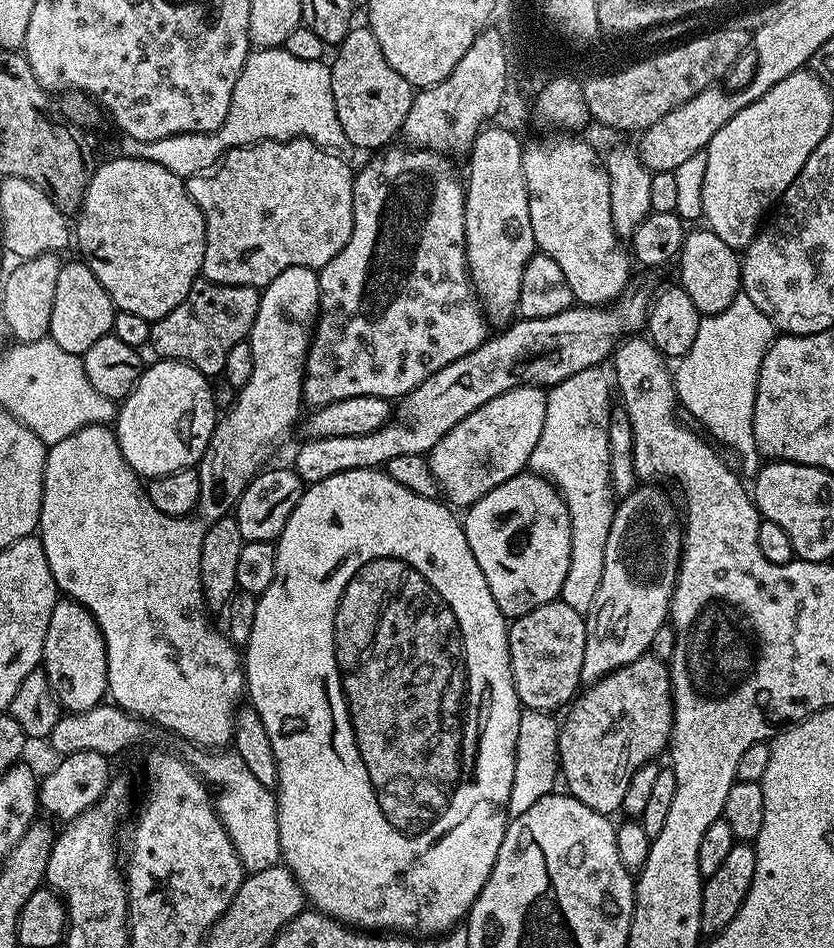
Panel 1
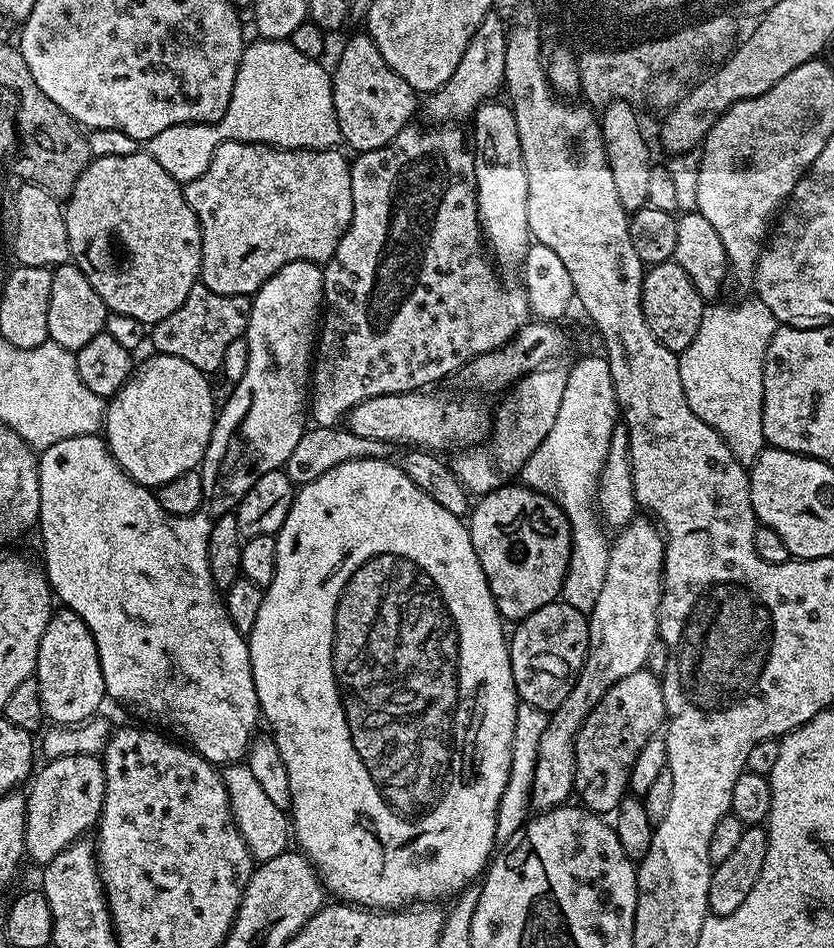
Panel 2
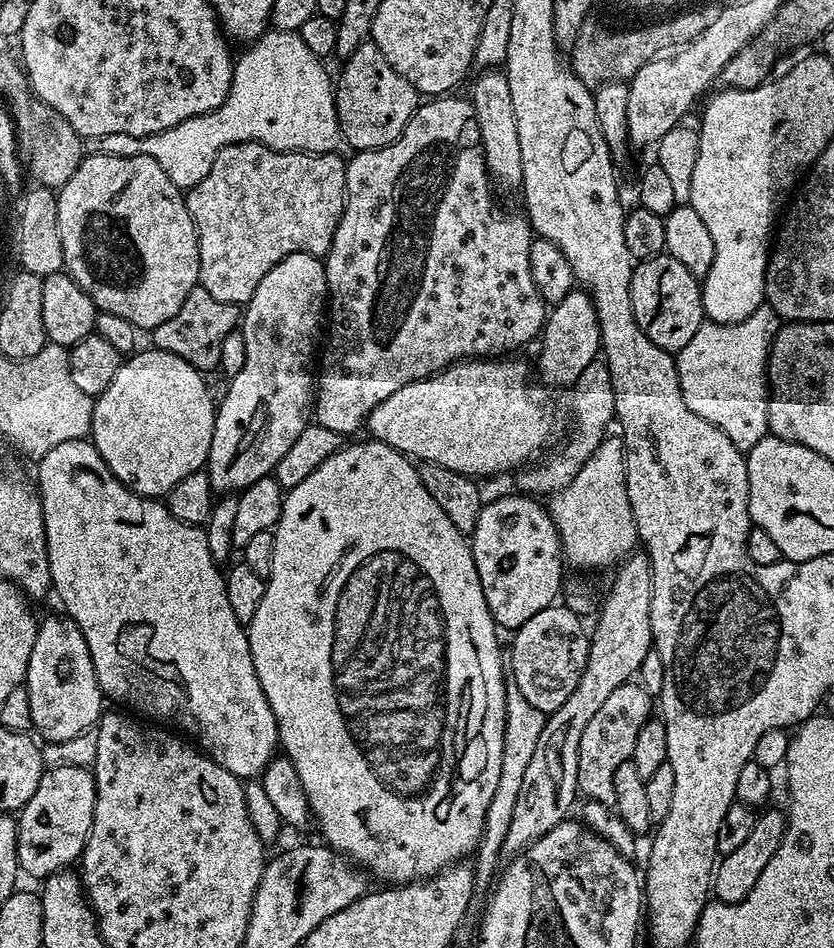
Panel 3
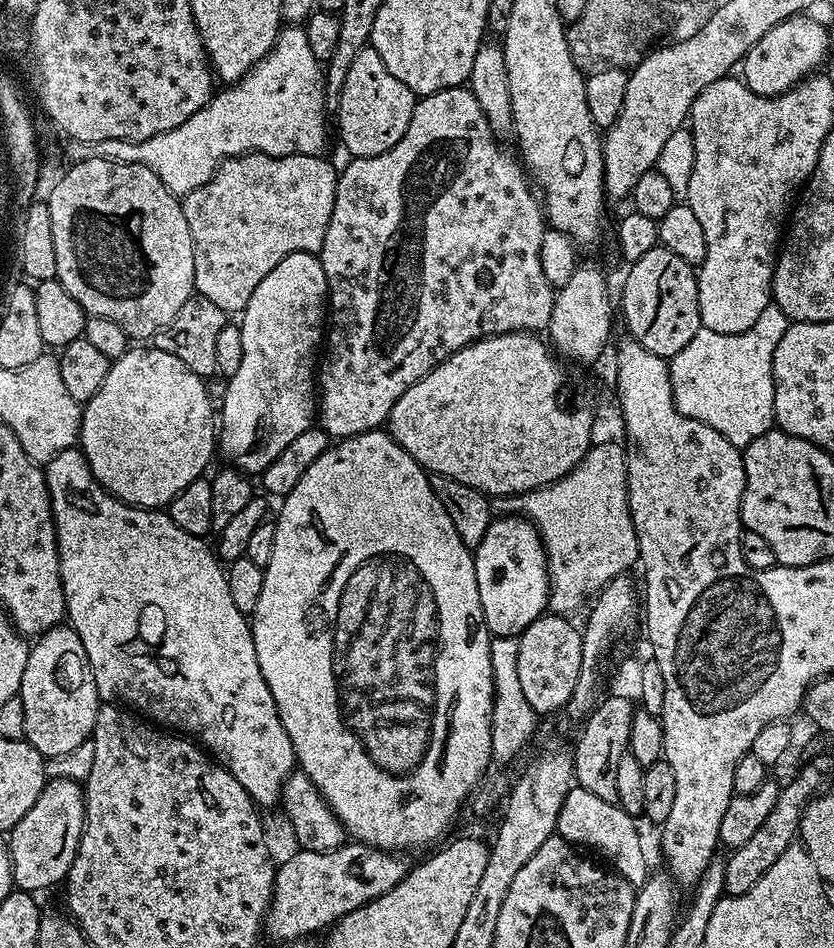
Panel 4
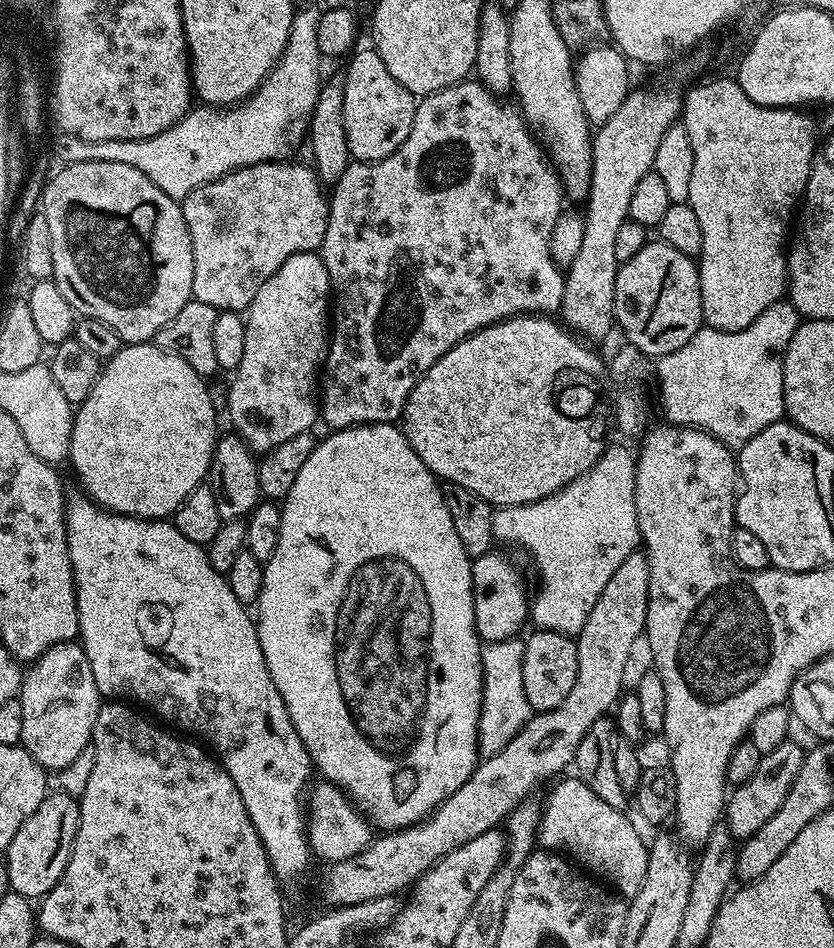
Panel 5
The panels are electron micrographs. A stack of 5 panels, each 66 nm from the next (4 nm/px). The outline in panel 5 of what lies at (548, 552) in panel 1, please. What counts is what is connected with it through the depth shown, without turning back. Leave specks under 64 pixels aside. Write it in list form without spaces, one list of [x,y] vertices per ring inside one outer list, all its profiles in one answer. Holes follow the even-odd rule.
[[[493,550],[472,561],[472,593],[476,632],[484,644],[493,644],[519,637],[520,627],[530,620],[530,592],[524,589],[524,580],[508,556]]]

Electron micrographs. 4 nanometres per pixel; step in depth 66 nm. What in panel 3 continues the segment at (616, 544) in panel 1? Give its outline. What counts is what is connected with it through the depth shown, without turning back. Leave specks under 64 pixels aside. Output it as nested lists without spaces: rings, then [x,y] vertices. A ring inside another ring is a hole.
[[[643,551],[631,553],[615,569],[616,577],[612,585],[602,596],[602,603],[595,617],[596,629],[593,627],[588,642],[588,661],[582,670],[582,678],[578,678],[578,686],[574,686],[574,694],[558,710],[547,713],[542,735],[538,738],[538,746],[534,746],[534,754],[526,766],[526,774],[522,778],[522,787],[518,790],[518,799],[514,802],[514,815],[510,817],[510,830],[506,834],[503,855],[511,858],[523,853],[542,834],[554,830],[564,820],[569,819],[572,803],[578,800],[578,754],[582,742],[582,730],[586,730],[586,722],[594,718],[594,714],[602,707],[602,702],[618,690],[618,686],[629,683],[639,673],[644,657],[654,648],[652,627],[650,626],[650,598],[652,597],[652,564]]]

